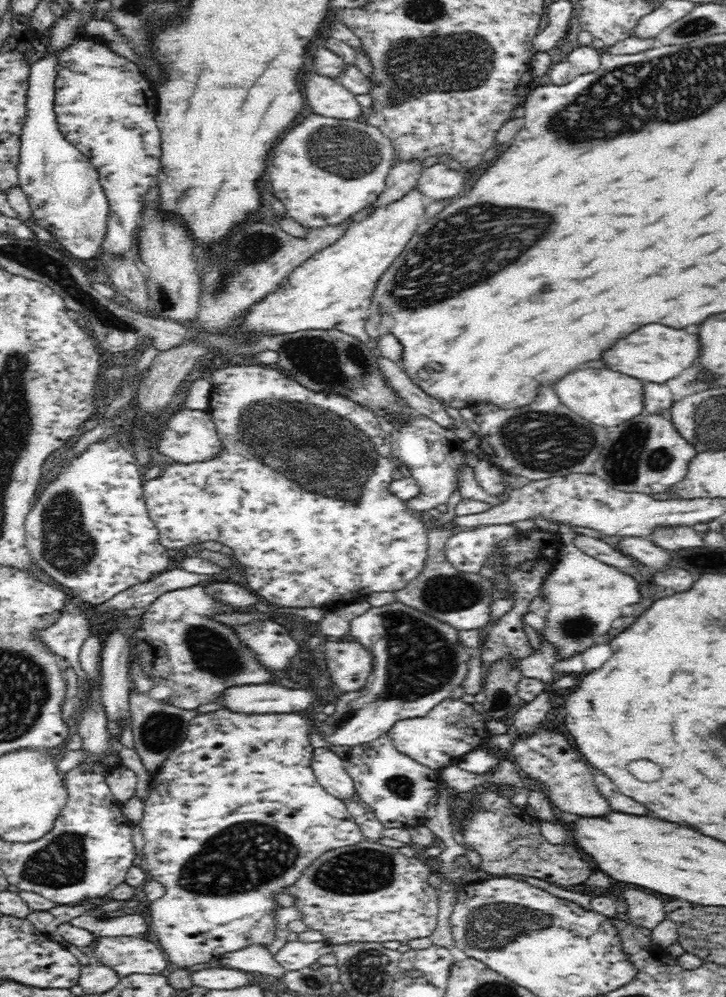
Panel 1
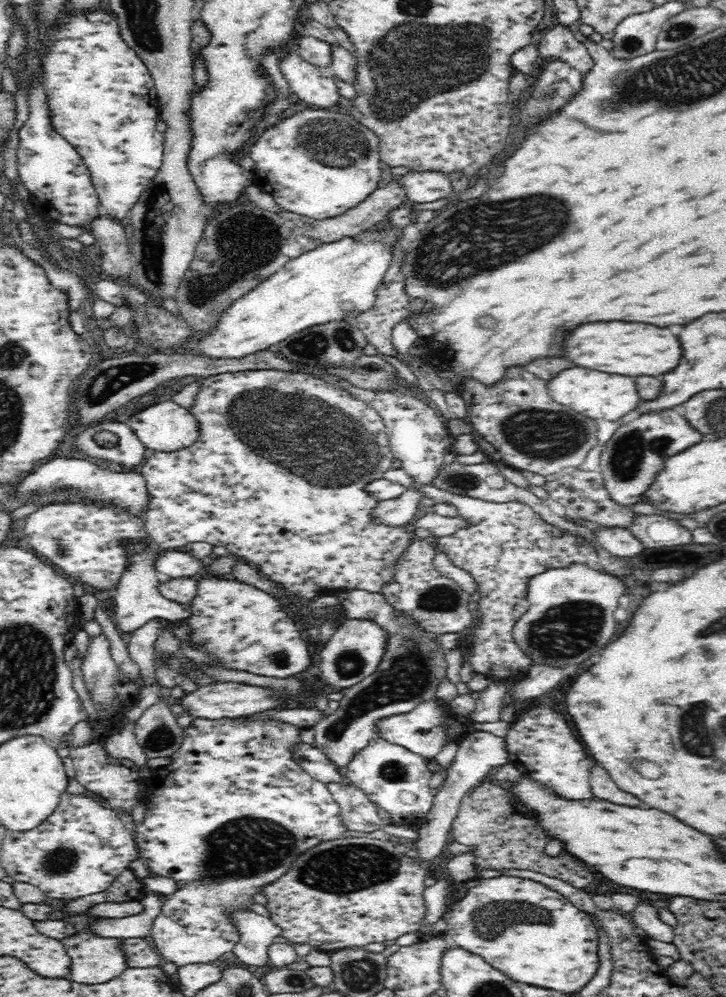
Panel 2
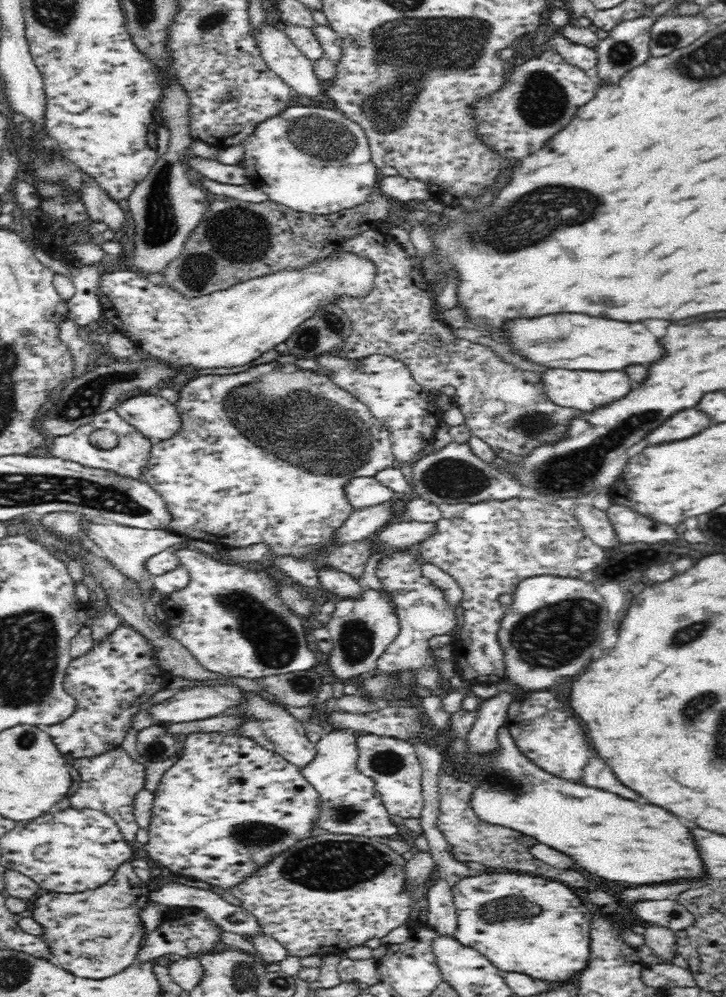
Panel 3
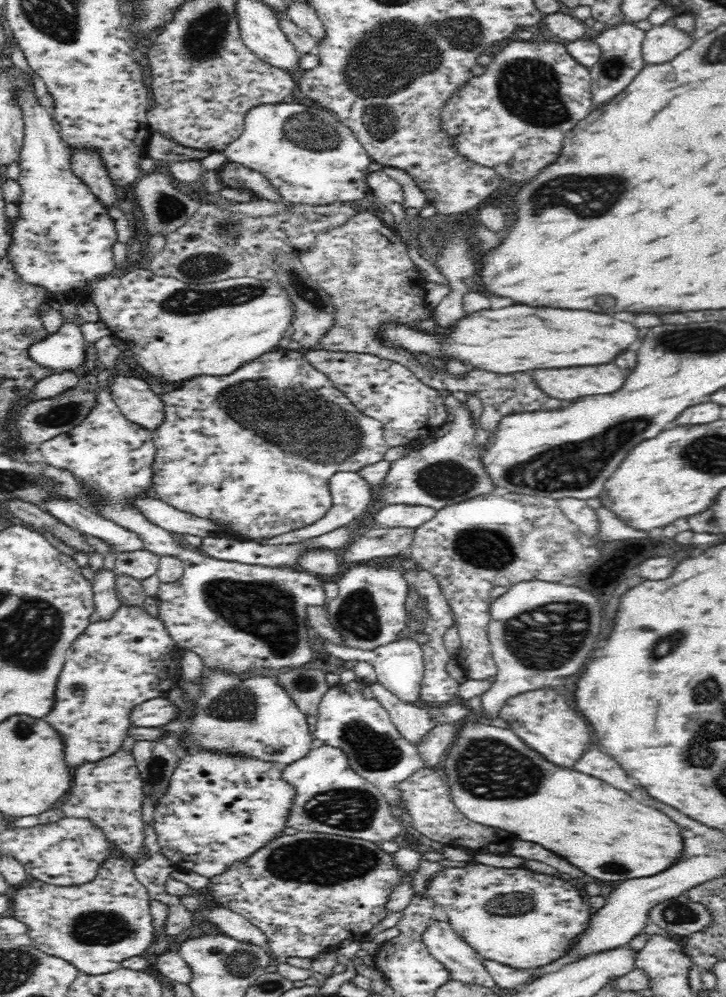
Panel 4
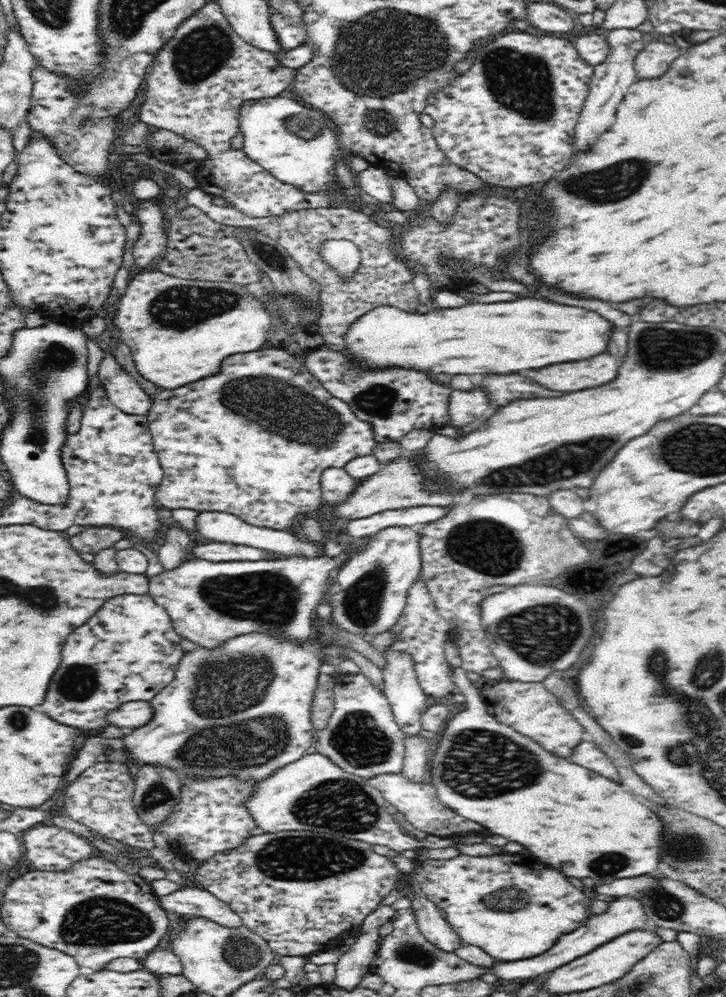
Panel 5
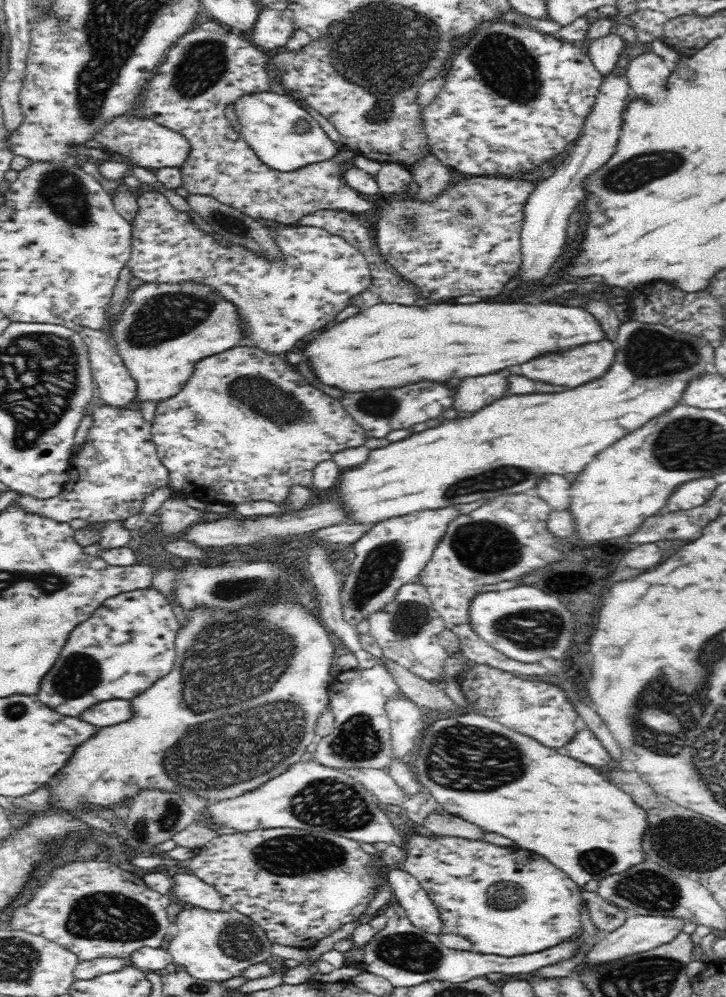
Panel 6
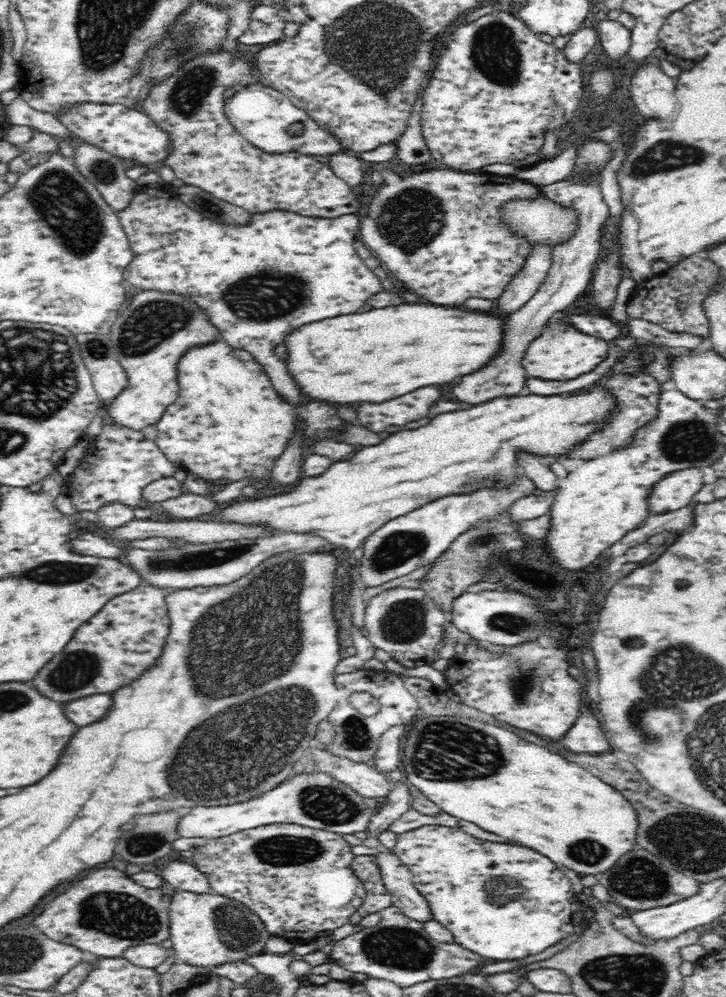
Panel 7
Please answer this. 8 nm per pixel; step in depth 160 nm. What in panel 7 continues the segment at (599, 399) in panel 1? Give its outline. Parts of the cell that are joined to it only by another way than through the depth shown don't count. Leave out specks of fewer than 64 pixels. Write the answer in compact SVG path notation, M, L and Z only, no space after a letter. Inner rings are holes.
M558 324L554 330L544 330L540 338L536 338L522 360L522 366L526 370L527 378L539 378L544 380L576 380L582 374L588 374L598 364L602 364L608 358L608 341L593 338L581 334L569 326Z

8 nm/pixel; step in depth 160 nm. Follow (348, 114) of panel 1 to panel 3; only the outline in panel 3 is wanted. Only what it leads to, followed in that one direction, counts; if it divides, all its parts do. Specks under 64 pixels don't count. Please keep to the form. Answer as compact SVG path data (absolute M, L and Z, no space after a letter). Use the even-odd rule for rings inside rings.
M265 22L257 30L254 29L254 37L261 46L262 57L268 66L282 78L282 80L294 90L294 93L302 98L318 98L326 93L327 82L316 77L314 74L314 61L306 58L300 49L287 37L284 31L272 24Z

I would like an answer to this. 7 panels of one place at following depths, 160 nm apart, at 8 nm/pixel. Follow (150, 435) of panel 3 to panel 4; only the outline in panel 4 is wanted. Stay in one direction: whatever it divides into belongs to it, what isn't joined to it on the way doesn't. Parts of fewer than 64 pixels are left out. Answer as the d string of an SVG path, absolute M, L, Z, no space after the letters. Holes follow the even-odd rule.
M118 375L108 381L108 385L114 402L130 422L150 431L164 424L164 401L146 381L135 376Z

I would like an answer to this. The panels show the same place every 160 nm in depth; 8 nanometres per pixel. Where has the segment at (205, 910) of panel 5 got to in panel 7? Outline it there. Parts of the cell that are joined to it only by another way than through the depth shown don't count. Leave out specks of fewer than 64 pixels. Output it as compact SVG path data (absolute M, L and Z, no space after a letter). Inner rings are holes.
M178 859L170 862L162 870L162 878L175 890L193 892L194 894L214 894L205 874L198 872L197 867L189 860Z

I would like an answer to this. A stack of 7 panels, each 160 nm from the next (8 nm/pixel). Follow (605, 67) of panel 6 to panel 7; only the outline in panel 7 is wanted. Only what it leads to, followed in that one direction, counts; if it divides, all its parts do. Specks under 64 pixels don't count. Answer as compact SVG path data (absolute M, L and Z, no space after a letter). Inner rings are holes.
M602 20L598 24L600 46L604 52L606 65L615 67L620 58L624 58L631 46L631 31L624 28L617 20Z

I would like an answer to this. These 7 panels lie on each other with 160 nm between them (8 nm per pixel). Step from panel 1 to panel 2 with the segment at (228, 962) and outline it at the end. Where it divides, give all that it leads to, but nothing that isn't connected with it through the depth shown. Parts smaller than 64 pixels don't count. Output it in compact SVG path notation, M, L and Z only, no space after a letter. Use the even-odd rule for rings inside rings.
M247 910L236 914L236 923L241 937L233 948L233 956L238 958L240 965L249 968L270 965L269 948L274 938L282 937L282 927L269 917Z

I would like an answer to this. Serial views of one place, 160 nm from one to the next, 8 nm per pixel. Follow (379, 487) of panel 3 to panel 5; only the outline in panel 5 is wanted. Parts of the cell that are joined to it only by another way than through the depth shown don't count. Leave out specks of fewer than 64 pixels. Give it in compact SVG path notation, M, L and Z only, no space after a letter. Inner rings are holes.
M330 468L321 476L322 494L326 508L338 508L348 502L356 492L360 482L352 477L345 469Z

